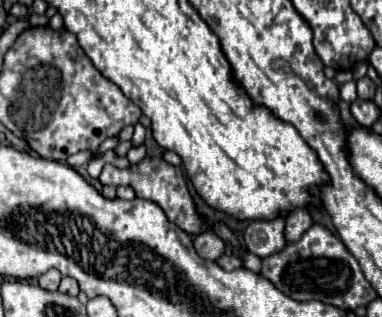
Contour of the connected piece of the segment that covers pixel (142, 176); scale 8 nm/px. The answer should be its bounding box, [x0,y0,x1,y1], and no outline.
[98,158,202,234]

